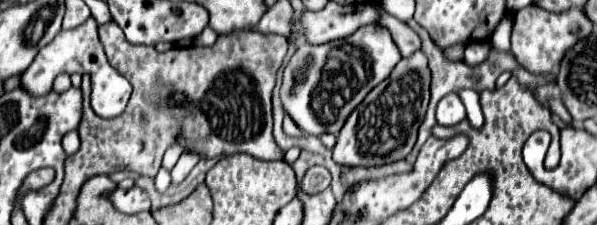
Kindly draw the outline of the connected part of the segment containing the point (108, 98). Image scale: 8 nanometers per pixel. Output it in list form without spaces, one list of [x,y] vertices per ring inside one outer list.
[[[89,17],[85,23],[81,23],[75,29],[69,31],[61,31],[57,35],[57,39],[53,39],[53,43],[49,43],[49,47],[43,47],[35,61],[29,65],[29,69],[23,73],[21,79],[21,87],[25,87],[29,93],[33,95],[45,95],[47,91],[51,91],[53,87],[53,79],[59,73],[89,73],[95,79],[95,91],[91,93],[91,107],[99,117],[103,119],[111,119],[117,117],[125,111],[125,105],[131,97],[131,85],[129,81],[119,75],[107,61],[99,35],[97,35],[97,23],[93,17]]]

